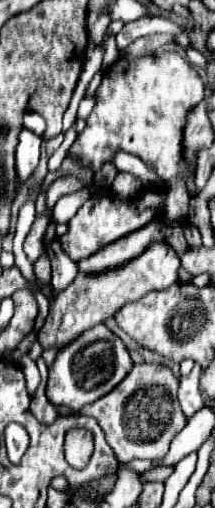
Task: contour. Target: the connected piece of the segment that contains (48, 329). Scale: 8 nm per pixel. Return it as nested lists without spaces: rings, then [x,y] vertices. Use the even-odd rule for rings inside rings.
[[[157,242],[157,244],[151,244],[151,248],[145,250],[145,254],[141,254],[141,258],[129,262],[129,266],[123,266],[121,270],[95,274],[95,276],[79,274],[67,288],[57,292],[55,296],[50,285],[39,282],[41,292],[49,300],[49,318],[45,320],[45,326],[37,334],[39,344],[43,348],[51,348],[51,346],[61,348],[69,344],[71,338],[77,338],[77,334],[81,334],[83,330],[93,328],[105,322],[107,318],[111,318],[115,310],[119,310],[123,304],[135,302],[151,290],[169,288],[173,282],[179,280],[179,274],[177,274],[179,266],[181,262],[177,258],[177,252],[167,242]]]

